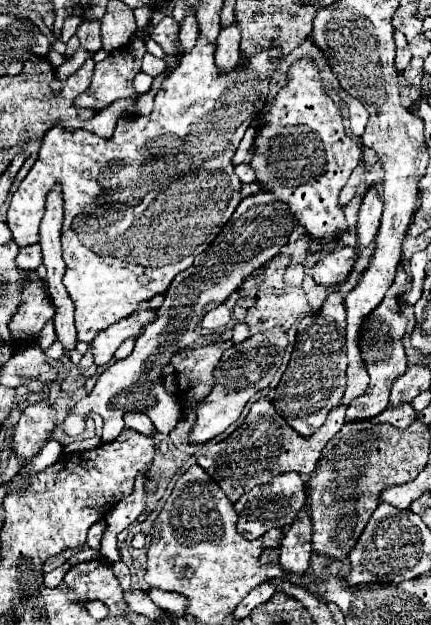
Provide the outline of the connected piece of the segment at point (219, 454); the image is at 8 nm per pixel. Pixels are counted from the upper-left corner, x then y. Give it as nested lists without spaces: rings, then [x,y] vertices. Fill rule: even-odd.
[[[263,397],[251,405],[251,411],[245,417],[243,425],[237,431],[233,431],[227,439],[223,439],[219,443],[211,441],[205,449],[205,453],[199,455],[197,463],[219,483],[219,487],[225,491],[225,495],[229,495],[229,499],[237,501],[243,493],[251,491],[255,485],[267,483],[275,475],[281,475],[287,471],[311,475],[315,471],[315,465],[321,457],[323,447],[329,443],[329,439],[337,431],[341,431],[343,423],[345,423],[345,407],[337,405],[329,413],[325,425],[321,425],[315,435],[311,435],[309,439],[301,439],[285,423],[285,419],[279,417],[273,403],[267,397]]]

